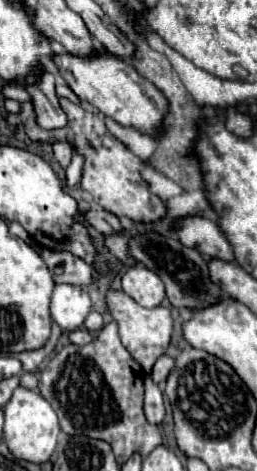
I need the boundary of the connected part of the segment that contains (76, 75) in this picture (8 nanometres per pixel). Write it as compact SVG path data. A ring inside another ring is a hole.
M99 50L95 58L71 58L71 54L55 54L53 62L65 78L67 86L101 114L117 120L123 126L133 126L145 134L157 132L167 112L167 100L149 80L137 74L129 62L109 54L107 50Z

